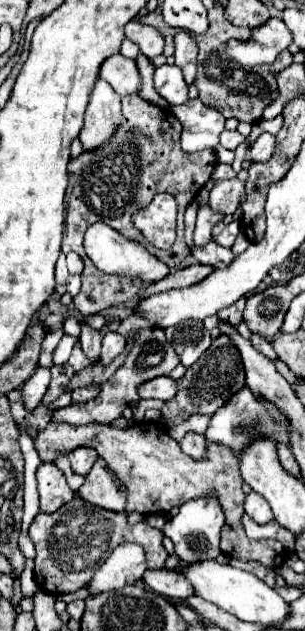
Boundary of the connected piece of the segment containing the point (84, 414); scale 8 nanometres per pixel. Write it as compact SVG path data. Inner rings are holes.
M133 329L129 331L127 337L133 337L135 343L131 347L131 351L125 357L125 363L115 371L115 375L105 381L101 385L101 393L95 395L95 399L81 403L81 405L69 405L63 409L57 409L51 415L51 421L59 421L59 423L71 423L71 425L87 425L87 423L111 423L115 419L121 417L121 413L125 409L133 409L139 401L137 395L137 387L153 377L159 375L169 375L169 371L173 371L179 365L179 355L175 353L175 349L171 347L171 343L165 337L163 329Z

